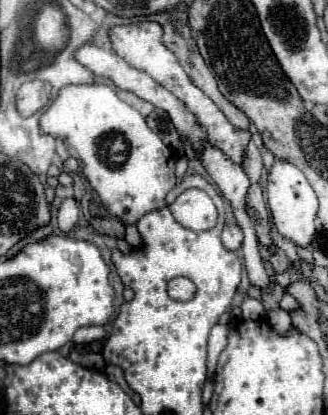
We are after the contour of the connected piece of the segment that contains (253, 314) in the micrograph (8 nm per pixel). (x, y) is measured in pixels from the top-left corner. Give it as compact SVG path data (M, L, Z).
M244 296L244 302L242 302L242 318L244 320L264 320L266 318L266 310L262 306L260 300L256 298L250 298L250 296Z

